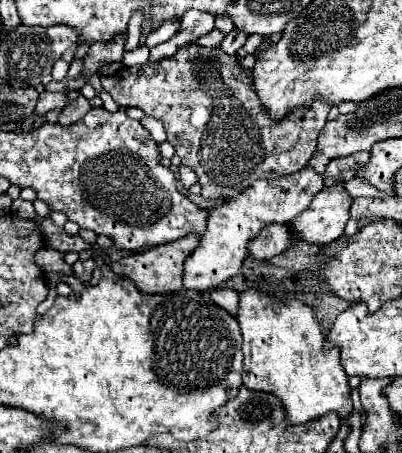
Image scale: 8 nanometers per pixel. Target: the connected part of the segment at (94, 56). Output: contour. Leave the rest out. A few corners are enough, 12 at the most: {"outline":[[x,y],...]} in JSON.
{"outline":[[125,38],[93,44],[81,76],[99,74],[103,64],[123,60]]}

